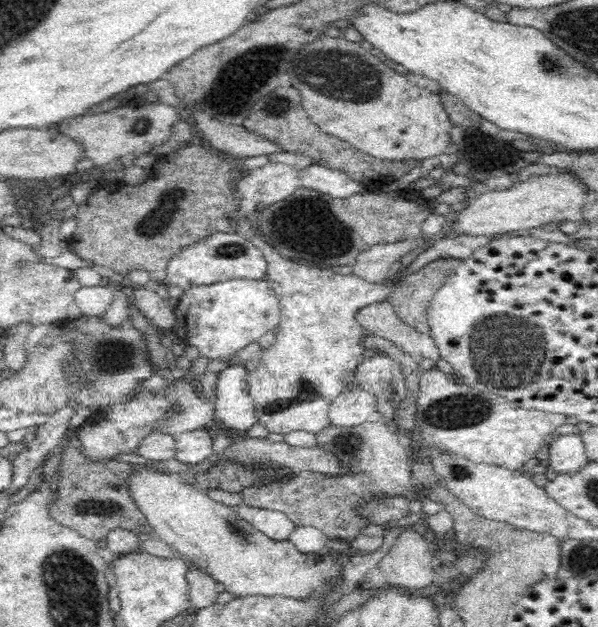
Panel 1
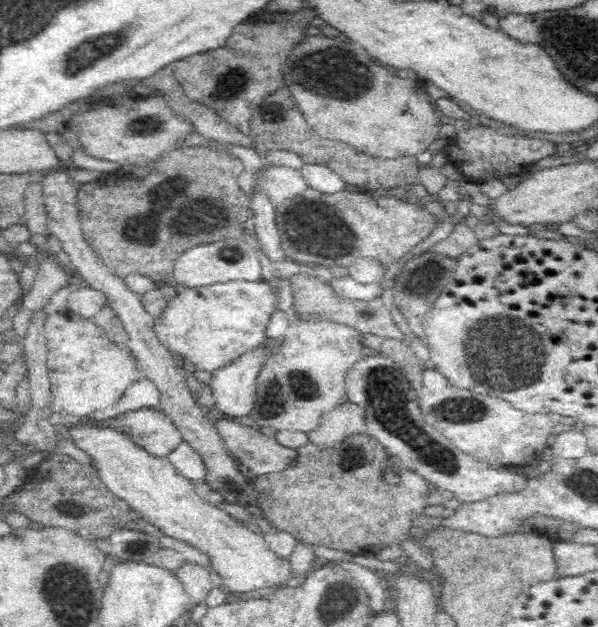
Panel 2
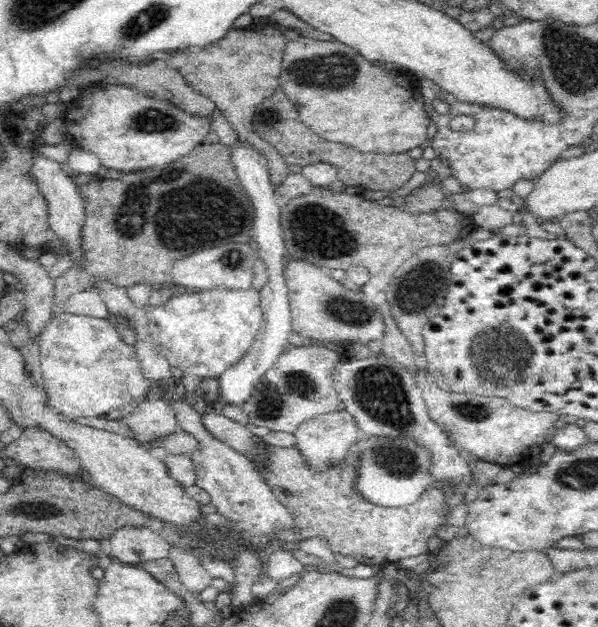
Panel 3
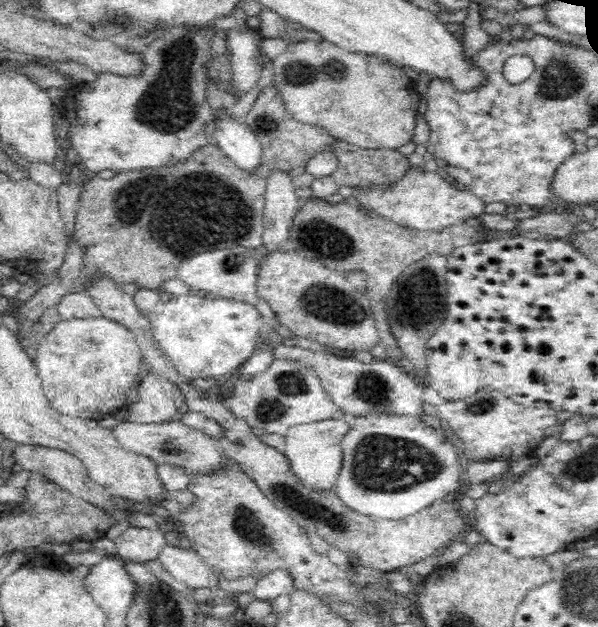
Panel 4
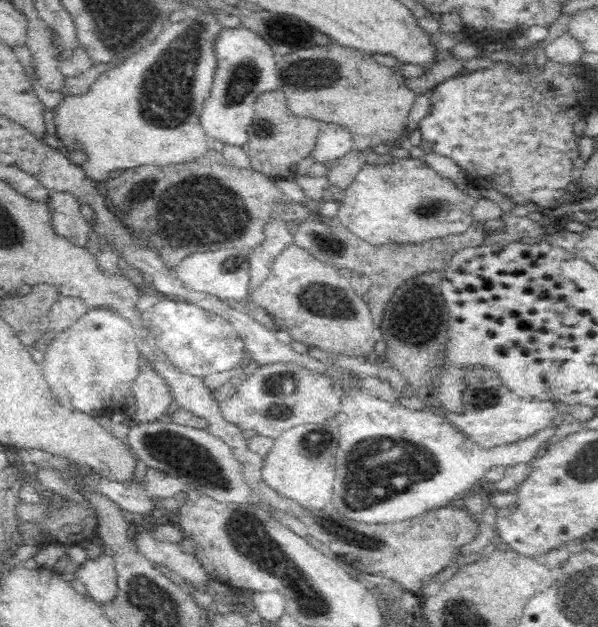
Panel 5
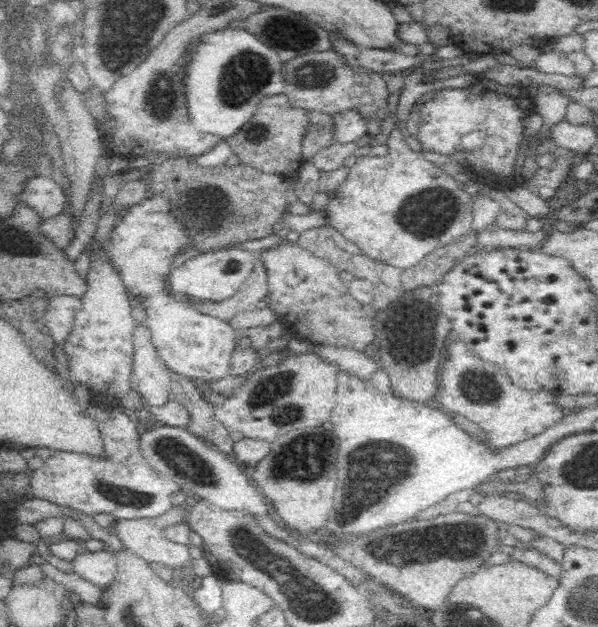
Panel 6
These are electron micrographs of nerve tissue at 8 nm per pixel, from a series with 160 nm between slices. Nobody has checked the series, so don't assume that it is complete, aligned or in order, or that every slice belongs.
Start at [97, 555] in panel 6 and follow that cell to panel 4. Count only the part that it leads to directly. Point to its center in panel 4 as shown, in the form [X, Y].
[113, 589]

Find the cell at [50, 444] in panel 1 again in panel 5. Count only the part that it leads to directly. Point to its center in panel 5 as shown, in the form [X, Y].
[90, 366]

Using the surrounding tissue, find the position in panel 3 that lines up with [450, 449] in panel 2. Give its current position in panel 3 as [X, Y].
[450, 449]

